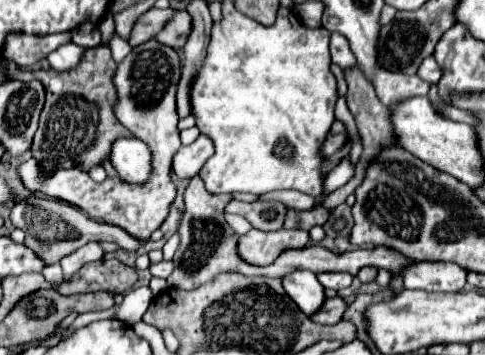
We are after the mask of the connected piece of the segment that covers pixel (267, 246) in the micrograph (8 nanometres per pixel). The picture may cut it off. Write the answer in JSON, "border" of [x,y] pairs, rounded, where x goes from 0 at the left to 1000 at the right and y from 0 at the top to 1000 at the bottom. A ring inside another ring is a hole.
{"border":[[[518,648],[513,659],[493,670],[493,721],[526,749],[559,744],[584,704],[625,699],[637,682],[637,659],[625,648],[571,648],[571,654],[538,654]]]}

